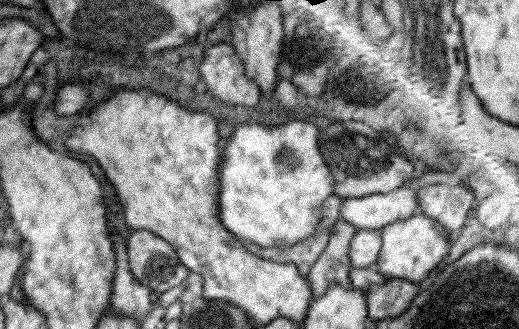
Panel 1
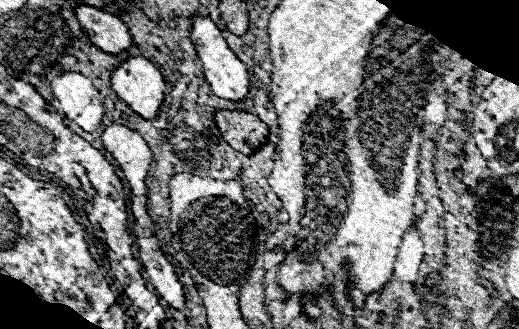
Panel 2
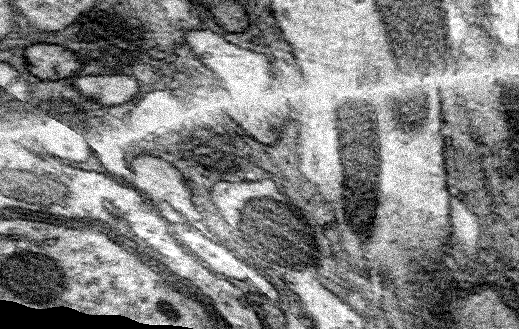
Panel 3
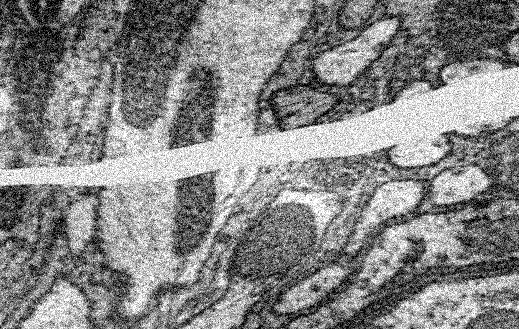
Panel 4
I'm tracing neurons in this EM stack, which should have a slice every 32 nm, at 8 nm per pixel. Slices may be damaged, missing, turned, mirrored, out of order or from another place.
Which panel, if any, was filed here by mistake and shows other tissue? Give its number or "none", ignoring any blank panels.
1

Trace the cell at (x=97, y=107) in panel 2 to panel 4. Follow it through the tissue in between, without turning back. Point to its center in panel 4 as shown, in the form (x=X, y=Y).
(x=455, y=185)

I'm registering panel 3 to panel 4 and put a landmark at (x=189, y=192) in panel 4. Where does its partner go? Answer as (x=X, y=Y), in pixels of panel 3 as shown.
(x=367, y=178)

